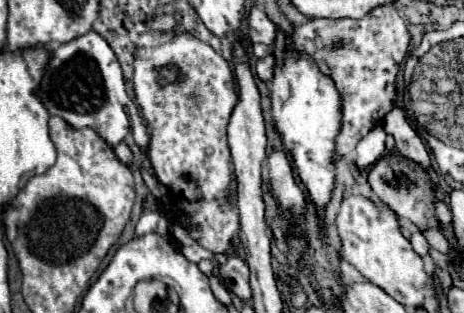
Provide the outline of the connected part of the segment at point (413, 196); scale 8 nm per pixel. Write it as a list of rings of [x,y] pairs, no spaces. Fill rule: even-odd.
[[[389,153],[371,167],[367,181],[373,193],[383,203],[387,203],[399,217],[411,219],[419,227],[419,231],[425,231],[427,227],[439,227],[439,221],[435,217],[435,191],[433,191],[431,177],[417,163],[405,159],[403,155]]]

